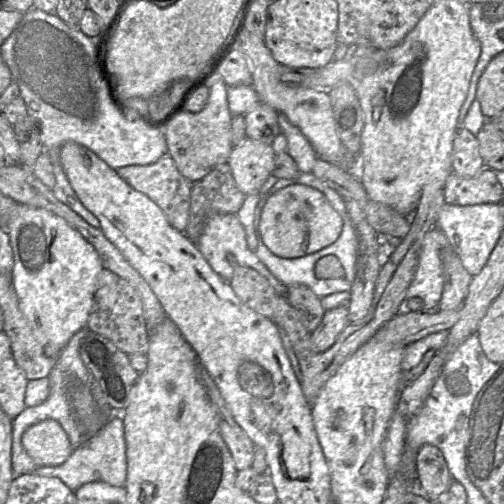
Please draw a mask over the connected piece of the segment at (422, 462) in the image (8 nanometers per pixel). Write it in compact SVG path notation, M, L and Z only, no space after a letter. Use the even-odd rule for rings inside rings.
M426 443L419 448L415 481L417 490L431 502L435 502L442 493L449 490L454 478L438 447Z

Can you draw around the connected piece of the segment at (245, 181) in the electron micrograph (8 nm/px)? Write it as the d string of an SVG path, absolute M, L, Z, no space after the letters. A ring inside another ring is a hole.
M245 136L227 159L239 190L246 196L258 193L272 173L276 156L271 144Z

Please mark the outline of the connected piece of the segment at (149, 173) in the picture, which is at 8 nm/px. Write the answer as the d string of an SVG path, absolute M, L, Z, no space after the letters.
M167 152L157 162L149 165L129 165L117 170L117 174L135 190L147 195L164 212L169 223L184 233L190 216L192 183L178 170Z

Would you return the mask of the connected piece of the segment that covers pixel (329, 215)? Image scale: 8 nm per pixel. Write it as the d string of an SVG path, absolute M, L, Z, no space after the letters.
M294 184L267 199L259 229L264 244L273 254L285 259L295 259L333 244L339 238L342 227L343 218L322 192L310 186Z

